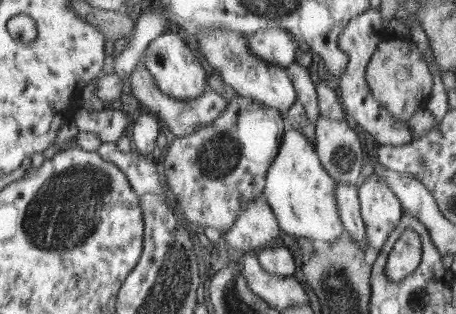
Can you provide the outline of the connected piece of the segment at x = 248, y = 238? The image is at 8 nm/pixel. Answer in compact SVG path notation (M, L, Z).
M263 194L246 205L234 226L223 233L222 246L246 251L265 249L279 237L278 221Z

